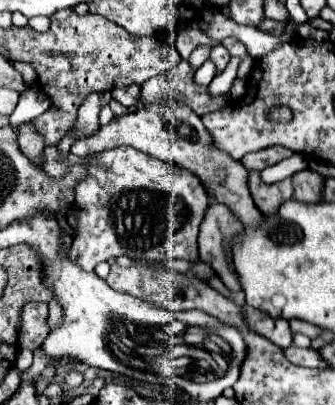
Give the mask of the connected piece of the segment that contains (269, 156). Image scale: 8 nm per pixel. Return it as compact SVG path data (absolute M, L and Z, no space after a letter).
M266 148L266 150L260 150L260 152L254 152L254 154L246 154L240 162L246 166L246 170L264 170L268 166L274 166L278 164L280 160L284 158L290 158L292 152L288 148Z

